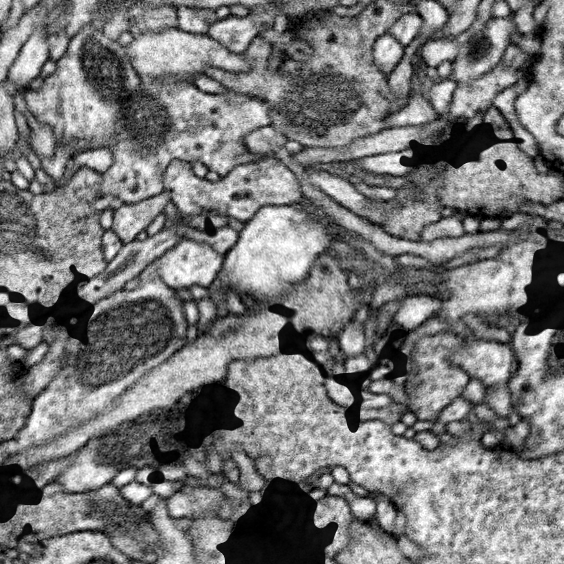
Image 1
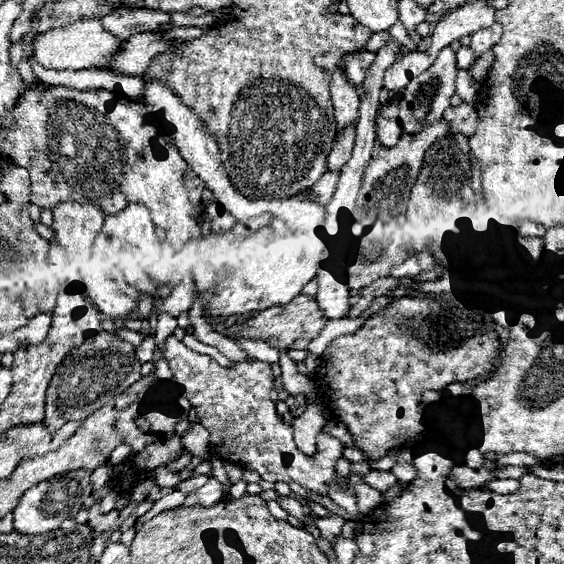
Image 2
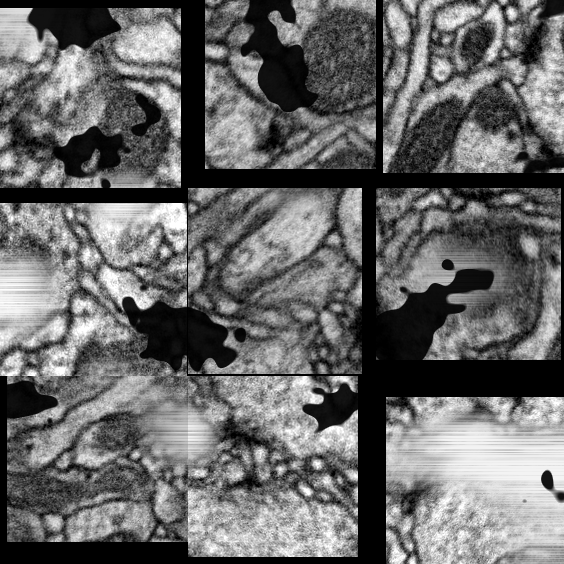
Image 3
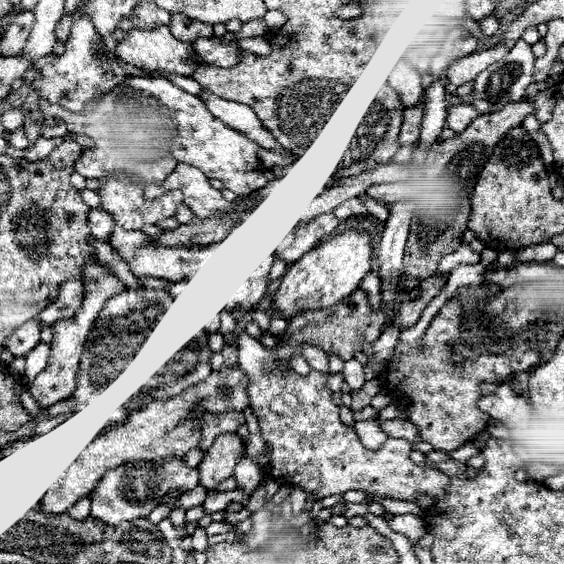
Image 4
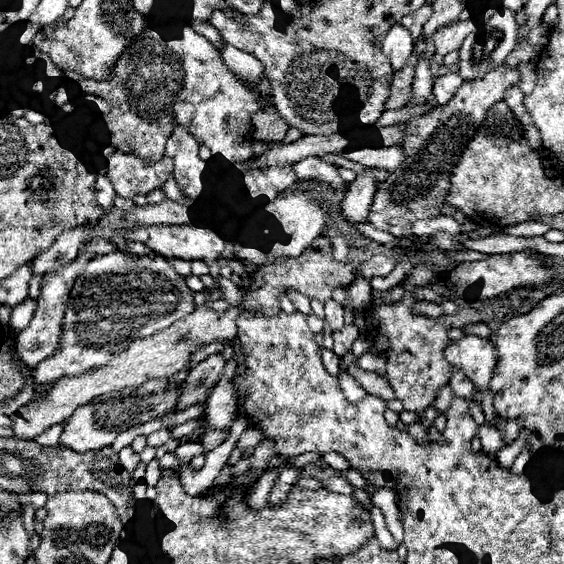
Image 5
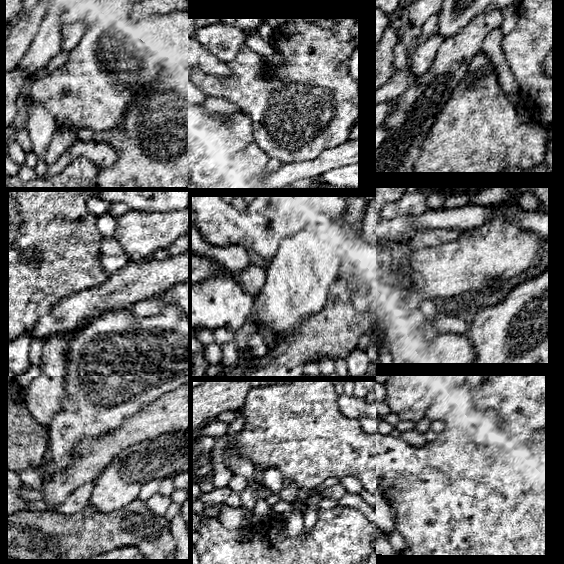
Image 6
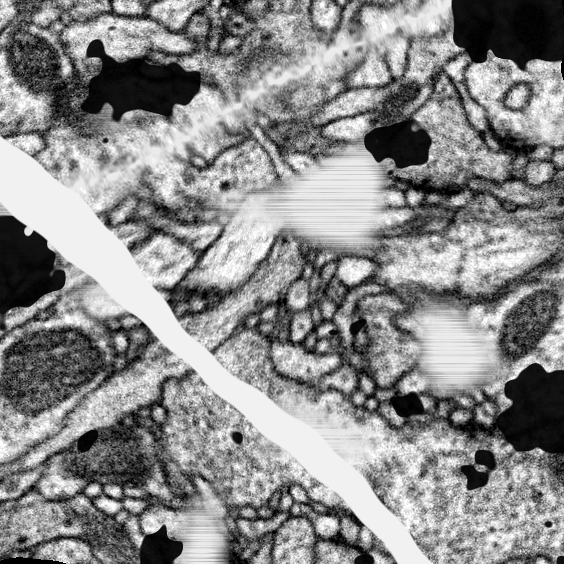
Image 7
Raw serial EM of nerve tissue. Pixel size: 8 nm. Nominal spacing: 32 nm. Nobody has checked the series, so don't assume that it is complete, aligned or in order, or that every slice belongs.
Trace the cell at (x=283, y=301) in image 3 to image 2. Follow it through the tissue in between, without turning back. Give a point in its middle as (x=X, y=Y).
(x=288, y=323)

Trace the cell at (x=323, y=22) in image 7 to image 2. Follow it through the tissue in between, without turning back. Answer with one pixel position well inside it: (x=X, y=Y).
(x=346, y=102)

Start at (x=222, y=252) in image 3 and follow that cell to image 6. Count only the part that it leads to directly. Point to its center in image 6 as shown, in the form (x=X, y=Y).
(x=253, y=280)

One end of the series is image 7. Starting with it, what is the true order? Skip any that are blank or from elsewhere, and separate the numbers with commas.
7, 1, 6, 5, 4, 3, 2

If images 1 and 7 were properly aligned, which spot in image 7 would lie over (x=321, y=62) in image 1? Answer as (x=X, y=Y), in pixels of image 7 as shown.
(x=260, y=33)

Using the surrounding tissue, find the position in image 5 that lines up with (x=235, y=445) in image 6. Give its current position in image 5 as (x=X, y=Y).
(x=225, y=388)

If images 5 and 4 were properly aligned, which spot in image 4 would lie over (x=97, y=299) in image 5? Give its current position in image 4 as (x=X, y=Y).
(x=107, y=344)

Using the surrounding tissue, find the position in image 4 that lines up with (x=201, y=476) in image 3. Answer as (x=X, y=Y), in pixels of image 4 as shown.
(x=244, y=529)

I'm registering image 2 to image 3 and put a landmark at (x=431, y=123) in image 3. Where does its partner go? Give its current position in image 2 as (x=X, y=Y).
(x=382, y=193)

